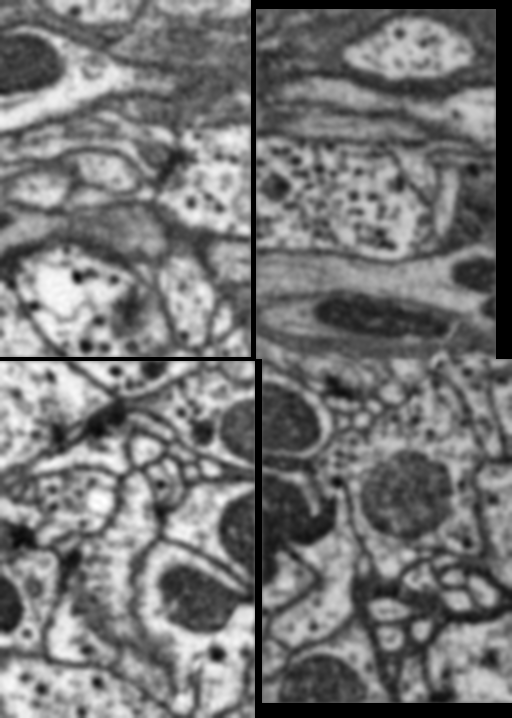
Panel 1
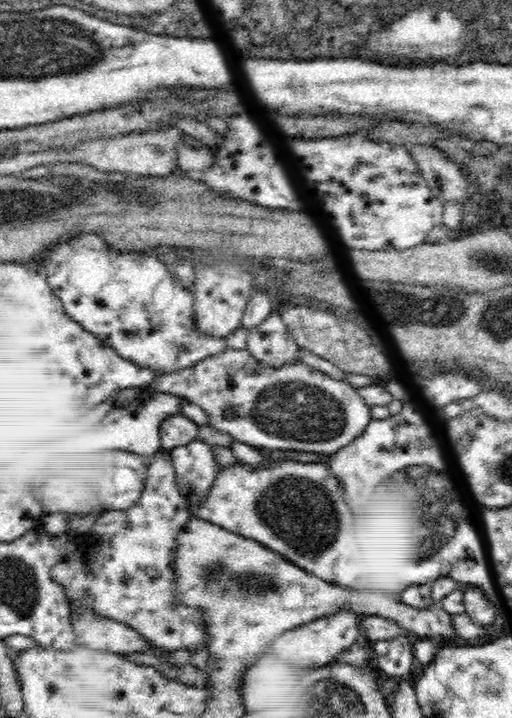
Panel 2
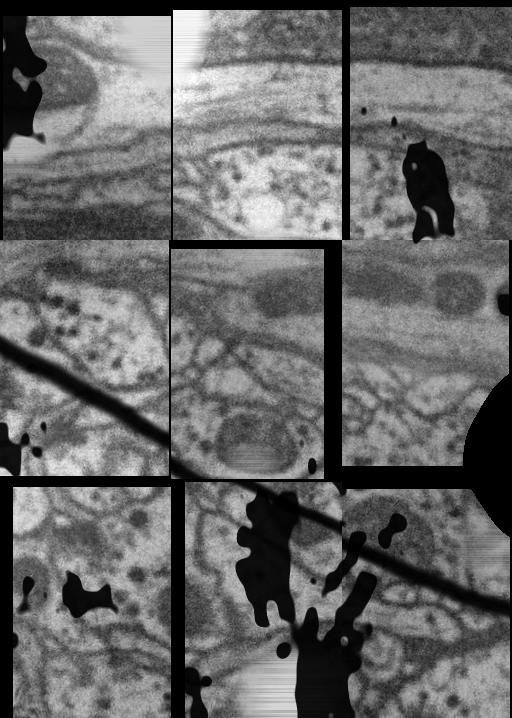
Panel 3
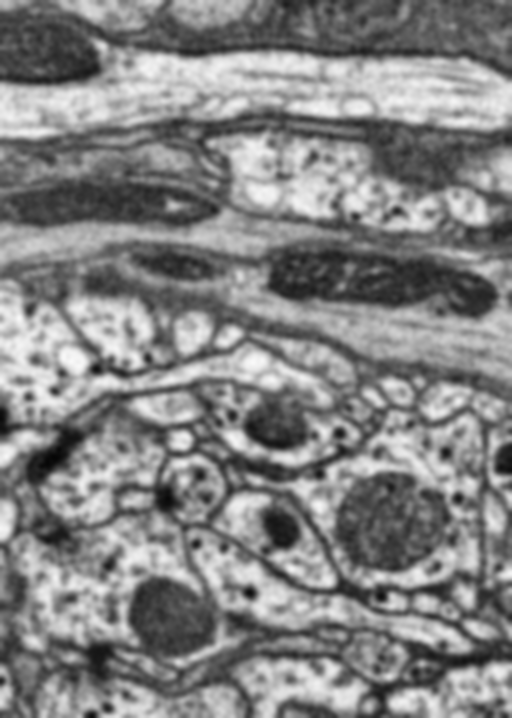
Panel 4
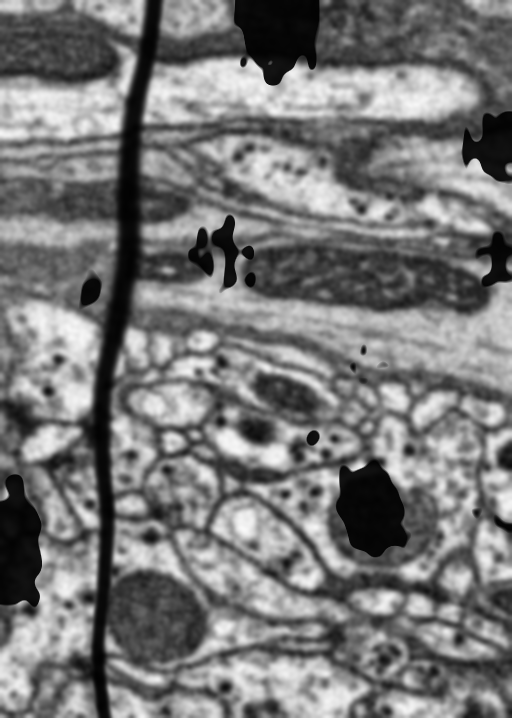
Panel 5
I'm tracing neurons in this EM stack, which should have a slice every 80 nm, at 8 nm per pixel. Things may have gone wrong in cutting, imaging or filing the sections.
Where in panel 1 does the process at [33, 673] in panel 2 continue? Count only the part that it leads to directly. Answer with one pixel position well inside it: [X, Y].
[62, 713]

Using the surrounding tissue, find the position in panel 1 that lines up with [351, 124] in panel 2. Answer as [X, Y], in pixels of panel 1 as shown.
[347, 135]

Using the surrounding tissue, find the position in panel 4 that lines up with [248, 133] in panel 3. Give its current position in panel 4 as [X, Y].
[249, 117]

